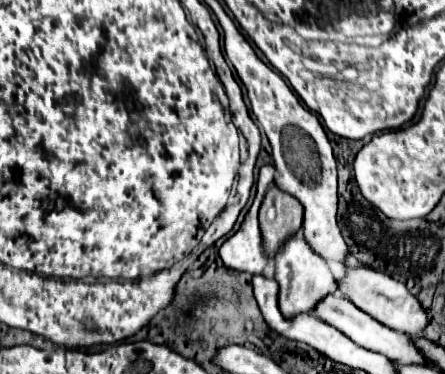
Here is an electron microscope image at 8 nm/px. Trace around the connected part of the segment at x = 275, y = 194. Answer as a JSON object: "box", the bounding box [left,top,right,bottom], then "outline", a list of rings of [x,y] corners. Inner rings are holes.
{"box":[260,184,304,258],"outline":[[[276,184],[268,188],[260,206],[260,230],[270,258],[274,258],[276,250],[288,236],[300,230],[302,216],[304,208],[296,198],[292,198],[292,194],[280,190]]]}

